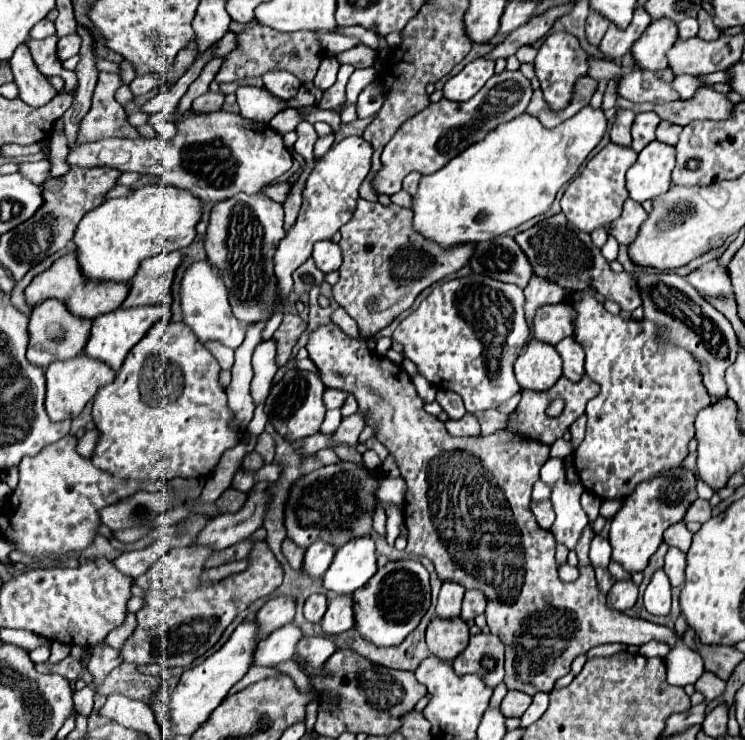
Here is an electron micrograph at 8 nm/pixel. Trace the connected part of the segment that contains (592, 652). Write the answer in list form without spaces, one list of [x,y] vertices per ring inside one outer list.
[[[619,643],[603,644],[590,649],[586,655],[588,659],[593,658],[595,656],[607,657],[607,656],[612,656],[617,652],[621,652],[625,650],[627,650],[627,646],[624,644],[619,644]]]

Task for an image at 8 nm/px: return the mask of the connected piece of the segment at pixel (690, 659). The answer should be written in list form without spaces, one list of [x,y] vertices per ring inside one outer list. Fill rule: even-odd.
[[[677,644],[665,658],[667,664],[667,682],[673,686],[695,684],[703,674],[703,662],[697,652],[685,644]]]

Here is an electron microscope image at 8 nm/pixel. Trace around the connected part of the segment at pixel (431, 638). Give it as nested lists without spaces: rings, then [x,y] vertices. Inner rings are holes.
[[[433,618],[427,626],[427,646],[433,656],[443,662],[453,662],[461,650],[469,644],[469,628],[461,618],[443,620]]]

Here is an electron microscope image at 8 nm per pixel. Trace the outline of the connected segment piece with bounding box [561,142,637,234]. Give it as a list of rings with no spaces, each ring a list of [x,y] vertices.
[[[607,144],[599,154],[595,154],[583,172],[567,186],[563,198],[561,198],[561,210],[577,226],[579,230],[593,232],[595,228],[605,228],[613,220],[621,216],[621,206],[629,198],[627,186],[625,186],[625,172],[631,164],[635,164],[637,152],[631,148],[621,148],[619,144]]]

